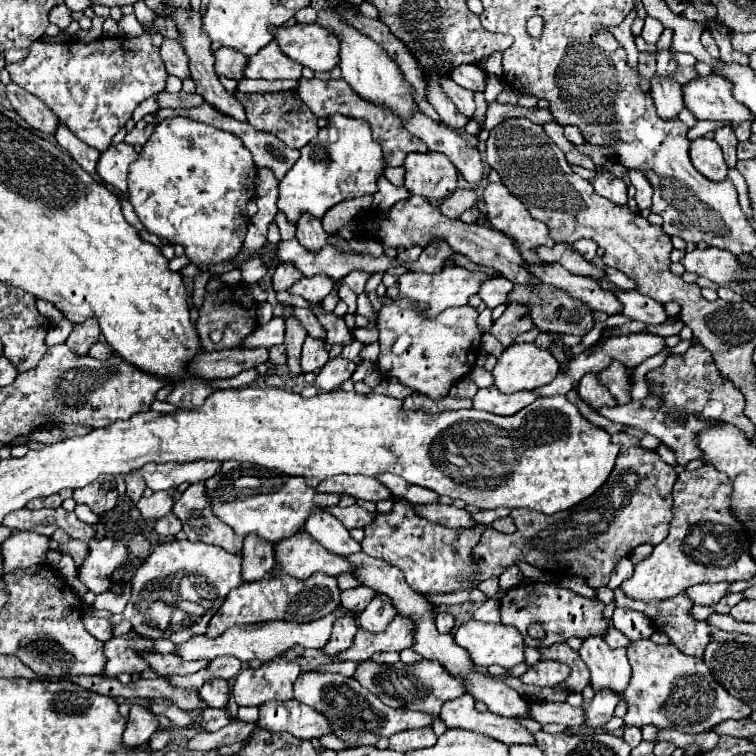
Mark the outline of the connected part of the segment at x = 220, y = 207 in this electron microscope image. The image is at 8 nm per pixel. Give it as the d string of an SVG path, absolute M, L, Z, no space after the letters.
M170 117L154 133L130 167L130 203L146 231L182 245L186 257L208 267L232 261L248 231L246 205L254 199L256 165L238 135L188 117Z

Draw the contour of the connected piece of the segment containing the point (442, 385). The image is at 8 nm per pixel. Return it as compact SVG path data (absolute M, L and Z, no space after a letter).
M384 297L384 307L380 309L376 319L376 327L380 331L378 371L384 377L396 377L412 391L428 395L434 401L446 397L450 387L460 377L468 375L476 363L476 351L480 351L480 339L482 339L482 333L476 325L476 317L478 317L478 311L470 305L464 305L464 307L450 307L448 311L444 311L444 315L438 315L436 319L424 319L420 315L420 309L414 307L414 303L408 303L408 299L400 297L398 301L390 301Z

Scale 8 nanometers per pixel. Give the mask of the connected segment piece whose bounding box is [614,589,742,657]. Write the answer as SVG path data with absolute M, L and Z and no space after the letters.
M620 589L614 591L614 597L616 597L616 607L636 609L636 611L642 611L646 617L650 617L652 623L656 625L656 629L662 631L662 633L666 633L668 639L670 639L670 643L672 643L674 647L678 647L682 653L686 653L686 655L702 657L706 645L712 640L735 640L738 642L742 640L742 636L739 634L722 631L717 628L710 629L704 621L696 621L696 619L692 619L692 617L688 615L688 611L690 611L690 607L692 607L692 601L690 601L684 593L680 593L680 595L672 597L672 599L662 599L662 601L652 601L652 603L640 603L640 601L628 599L626 595L622 595Z

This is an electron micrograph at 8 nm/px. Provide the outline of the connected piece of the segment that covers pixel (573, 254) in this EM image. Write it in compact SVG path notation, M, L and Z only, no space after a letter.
M554 243L552 247L536 247L538 257L544 263L560 263L562 267L566 267L568 271L576 273L576 275L590 275L596 279L604 279L604 271L594 267L592 263L586 263L576 249L572 249L568 243Z

